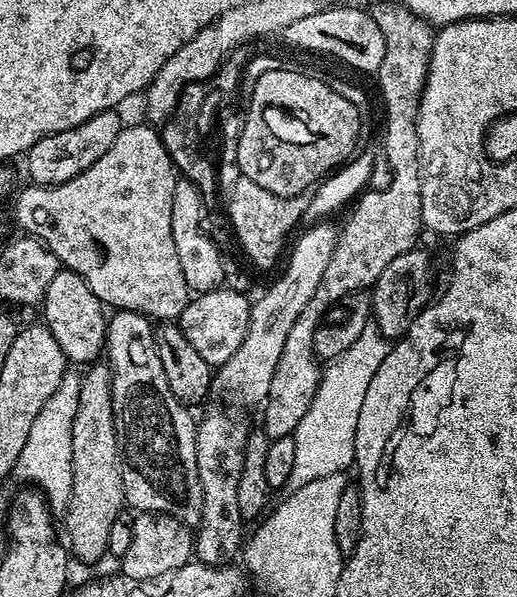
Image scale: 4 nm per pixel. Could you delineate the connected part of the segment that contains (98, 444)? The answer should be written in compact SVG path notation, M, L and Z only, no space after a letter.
M94 363L86 371L80 377L80 399L76 419L72 419L72 495L64 506L65 540L73 556L75 553L82 561L98 561L107 556L108 535L112 531L112 523L123 516L126 492L122 456L118 454L116 443L110 366Z

